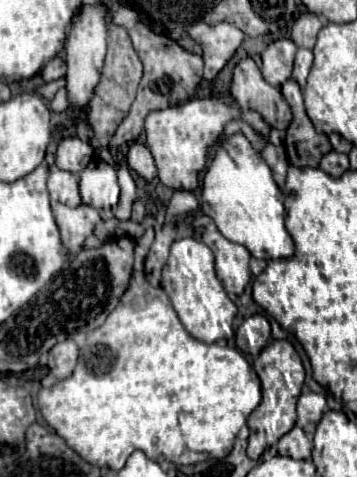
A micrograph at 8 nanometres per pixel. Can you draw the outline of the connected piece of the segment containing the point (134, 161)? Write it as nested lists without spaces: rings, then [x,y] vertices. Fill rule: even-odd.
[[[133,143],[127,153],[127,163],[131,169],[135,169],[143,179],[151,181],[157,175],[151,151],[143,143]]]

